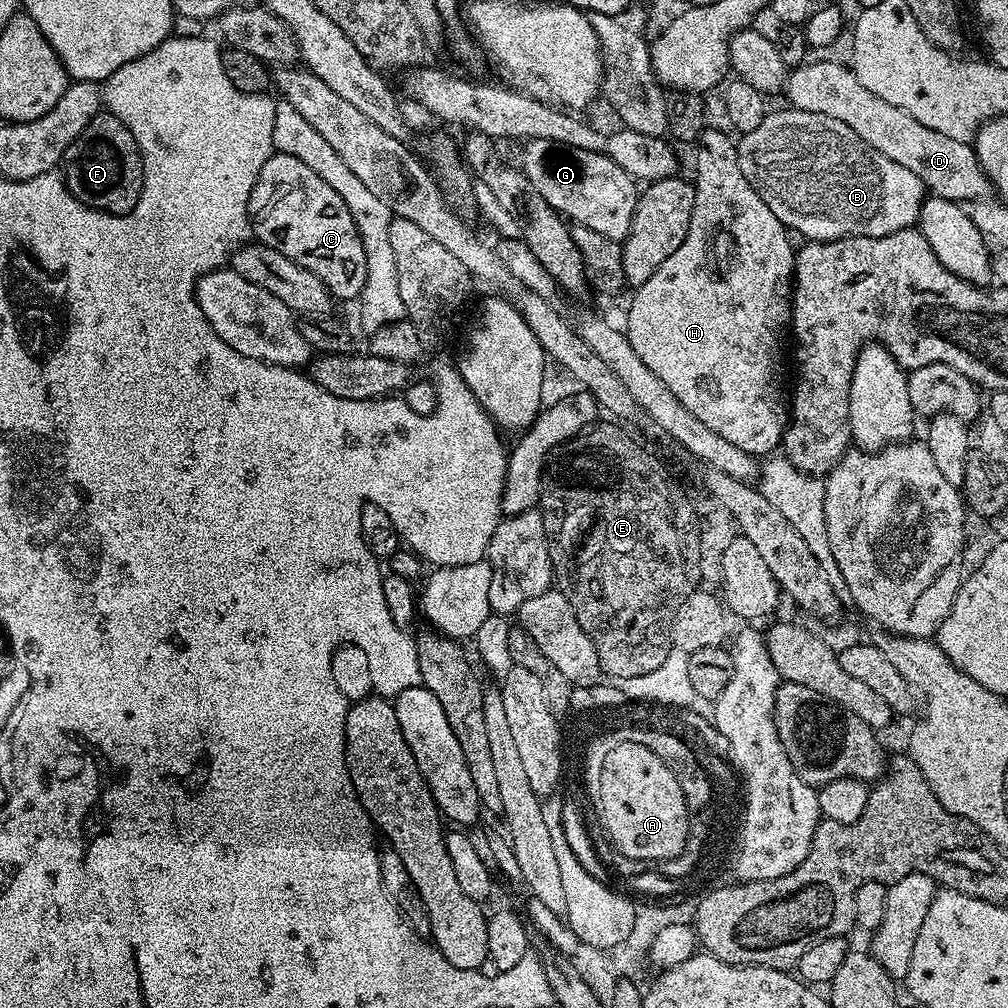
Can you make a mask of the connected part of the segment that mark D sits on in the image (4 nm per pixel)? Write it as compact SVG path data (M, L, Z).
M814 60L793 67L787 73L787 103L791 107L838 118L838 122L850 126L850 130L854 130L862 142L874 146L878 154L886 154L890 162L898 162L898 166L906 166L910 174L918 174L931 195L957 202L975 202L993 195L993 186L978 162L975 147L969 141L946 138L946 134L938 134L938 130L922 126L918 118L910 118L906 110L890 106L890 102L878 98L878 94L866 90L866 86L858 82L847 63Z

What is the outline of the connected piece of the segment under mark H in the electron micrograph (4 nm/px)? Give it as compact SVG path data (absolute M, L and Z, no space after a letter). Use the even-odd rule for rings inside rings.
M705 127L694 148L696 198L692 207L690 230L682 246L678 246L678 250L674 250L674 254L670 254L670 258L666 258L666 262L662 262L662 266L658 266L658 270L650 274L648 281L631 293L632 305L628 308L626 335L630 346L634 346L634 354L638 354L638 358L642 358L642 362L646 362L646 366L650 366L650 370L658 374L658 378L662 378L662 386L666 386L666 390L670 390L670 394L674 394L674 398L678 398L678 402L682 402L682 406L686 406L686 410L690 410L690 414L694 414L694 418L702 422L702 426L710 426L710 430L714 430L718 438L726 438L726 442L738 446L738 450L746 454L757 458L768 458L783 445L784 432L788 428L790 419L790 400L786 392L784 396L784 384L780 381L780 347L784 344L784 332L786 336L792 322L792 289L797 249L792 248L793 237L789 229L785 228L784 223L777 218L774 210L770 210L770 206L762 202L754 186L746 182L746 174L742 174L742 166L738 162L737 141L731 140L722 129L712 127Z

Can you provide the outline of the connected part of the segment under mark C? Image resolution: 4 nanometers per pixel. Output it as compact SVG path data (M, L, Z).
M276 152L268 159L252 187L248 199L248 219L251 235L259 243L270 250L278 250L278 254L286 254L286 258L310 270L310 274L317 276L337 301L355 301L359 297L366 282L366 250L362 250L362 238L354 218L350 218L350 210L346 210L346 202L338 198L338 190L334 190L330 182L318 178L306 162L298 162L298 158L285 152Z

